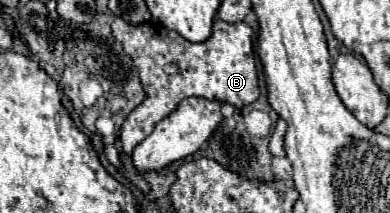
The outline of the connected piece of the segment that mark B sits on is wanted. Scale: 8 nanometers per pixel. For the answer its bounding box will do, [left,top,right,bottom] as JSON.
[111,19,259,155]

